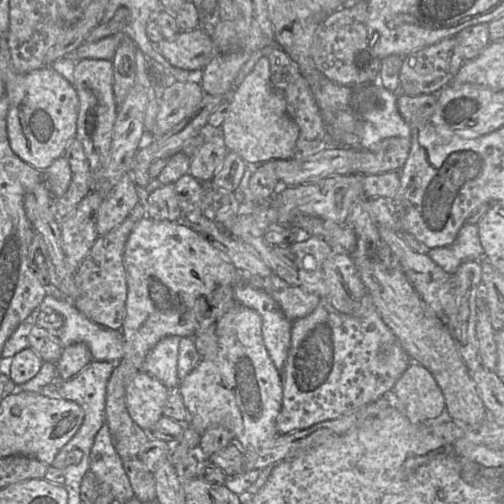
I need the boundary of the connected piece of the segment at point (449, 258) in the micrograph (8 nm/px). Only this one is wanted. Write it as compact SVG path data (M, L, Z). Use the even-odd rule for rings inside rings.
M464 223L452 244L427 250L431 260L449 274L454 274L466 261L479 261L484 258L477 224Z

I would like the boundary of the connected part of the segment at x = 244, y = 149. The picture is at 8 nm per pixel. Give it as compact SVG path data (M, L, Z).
M262 56L251 72L232 90L228 113L219 131L228 151L238 154L249 166L292 158L299 128L286 111L283 92L271 84L270 65L266 56Z

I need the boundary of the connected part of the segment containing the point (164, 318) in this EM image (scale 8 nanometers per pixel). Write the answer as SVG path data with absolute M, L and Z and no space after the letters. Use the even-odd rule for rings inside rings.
M144 216L128 238L124 266L127 279L126 317L120 330L124 338L124 357L115 364L106 389L106 422L122 461L137 458L150 439L149 433L132 420L127 410L125 395L128 383L136 373L143 371L147 354L162 338L194 337L197 334L203 327L207 310L210 310L210 297L217 287L247 281L266 291L291 322L311 313L320 300L317 295L290 285L276 275L244 276L185 221L154 220Z

